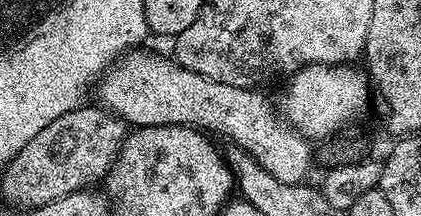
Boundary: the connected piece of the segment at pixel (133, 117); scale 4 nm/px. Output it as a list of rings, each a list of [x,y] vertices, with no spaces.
[[[135,47],[123,53],[97,82],[96,93],[98,89],[99,97],[97,100],[101,108],[109,109],[114,116],[121,117],[130,127],[188,125],[209,131],[211,134],[220,133],[232,140],[230,142],[237,148],[248,151],[258,165],[264,167],[268,175],[276,175],[280,183],[301,185],[307,180],[306,172],[310,169],[310,161],[312,165],[311,142],[286,120],[275,102],[273,105],[258,89],[228,87],[228,83],[216,83],[216,79],[208,79],[196,71],[188,71],[183,65],[178,64],[177,60],[167,57],[161,57],[158,53],[149,53],[146,47]]]

